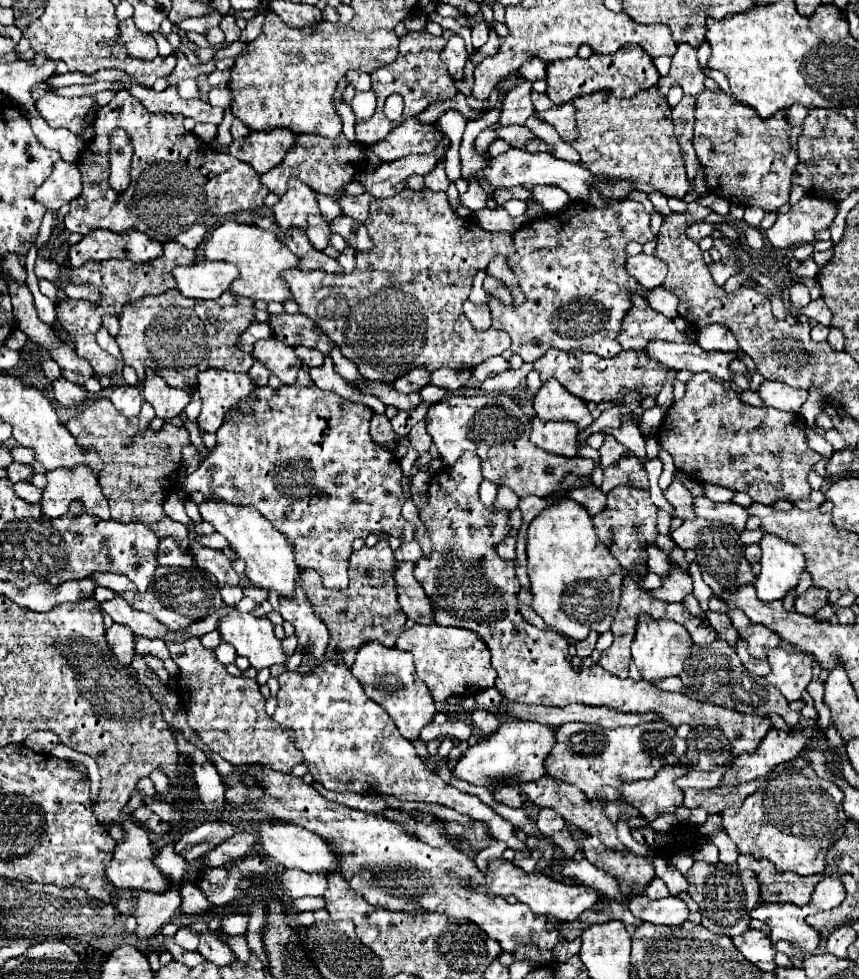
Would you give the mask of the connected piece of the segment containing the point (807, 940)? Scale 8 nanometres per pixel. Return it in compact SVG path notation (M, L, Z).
M759 904L757 910L753 910L753 918L771 928L773 942L787 940L803 952L813 952L821 944L821 936L805 922L805 916L805 910L795 904Z

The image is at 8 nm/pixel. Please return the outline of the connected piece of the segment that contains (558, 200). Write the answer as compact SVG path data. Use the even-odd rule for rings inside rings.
M534 186L531 196L545 208L545 212L557 212L563 210L569 204L569 198L565 198L563 190L557 190L557 186Z

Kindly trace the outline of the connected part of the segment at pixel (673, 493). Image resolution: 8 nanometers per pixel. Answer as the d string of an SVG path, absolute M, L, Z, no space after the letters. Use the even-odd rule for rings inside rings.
M675 474L673 484L663 494L665 494L667 502L673 506L677 518L681 518L681 520L695 520L697 518L693 512L693 496L679 480L679 474Z

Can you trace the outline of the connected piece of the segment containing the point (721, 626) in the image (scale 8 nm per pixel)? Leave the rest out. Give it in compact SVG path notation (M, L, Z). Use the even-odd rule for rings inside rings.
M707 612L707 622L715 628L715 632L719 634L721 640L725 640L729 644L735 644L739 640L739 634L733 628L727 614L723 614L723 612Z

